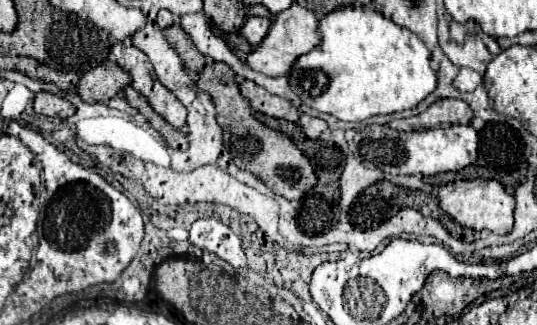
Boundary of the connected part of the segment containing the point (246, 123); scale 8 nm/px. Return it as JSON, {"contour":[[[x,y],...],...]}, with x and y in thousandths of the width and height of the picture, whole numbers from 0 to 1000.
{"contour":[[[387,188],[372,218],[365,262],[372,268],[372,280],[387,286],[402,323],[402,366],[413,391],[413,434],[417,452],[432,471],[439,514],[473,532],[514,600],[525,600],[540,618],[562,612],[592,563],[592,545],[570,477],[529,409],[507,403],[469,360],[466,317],[447,292],[443,255],[436,249],[436,218],[425,200]]]}

